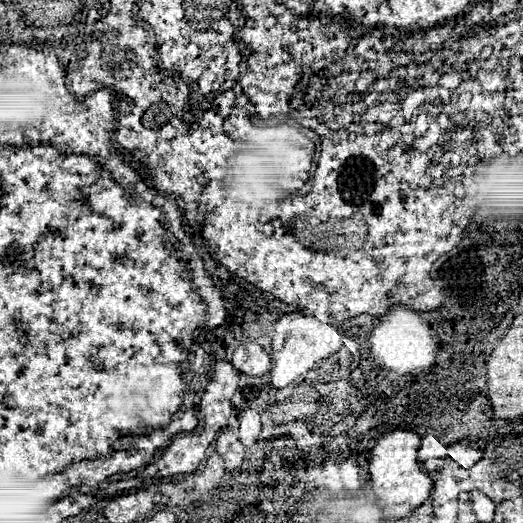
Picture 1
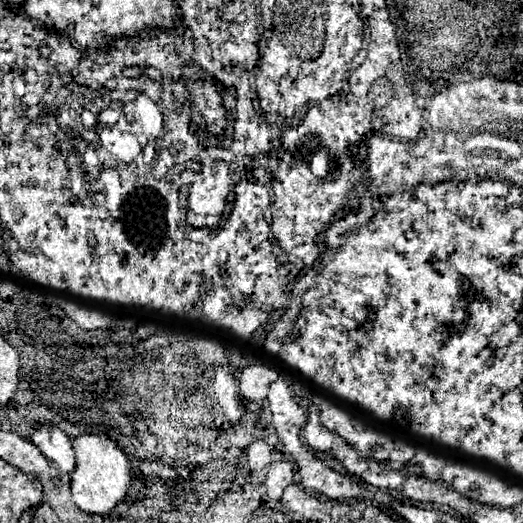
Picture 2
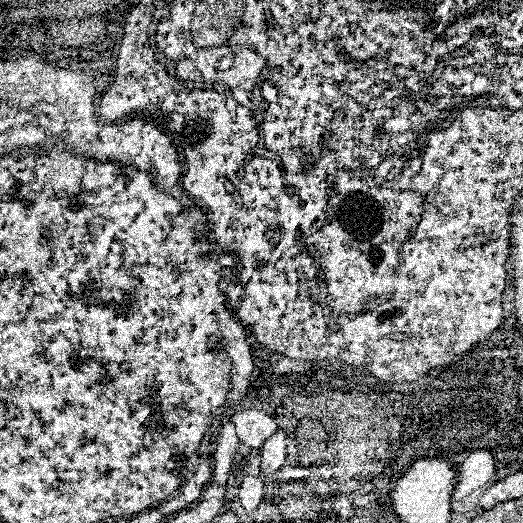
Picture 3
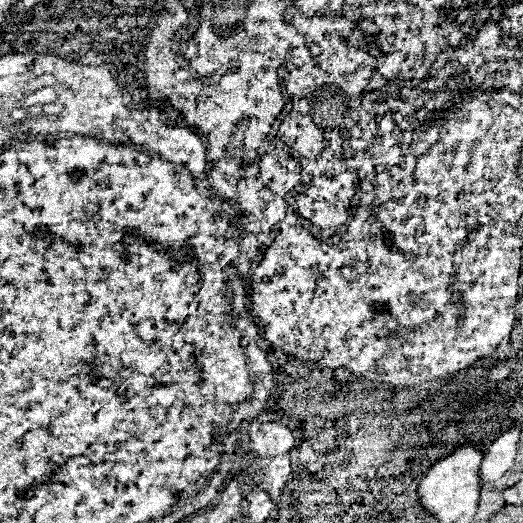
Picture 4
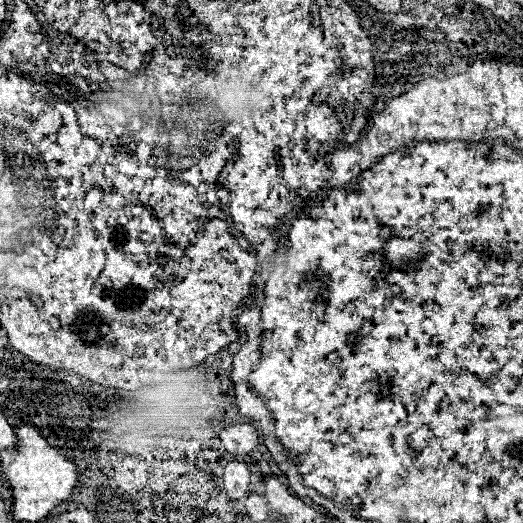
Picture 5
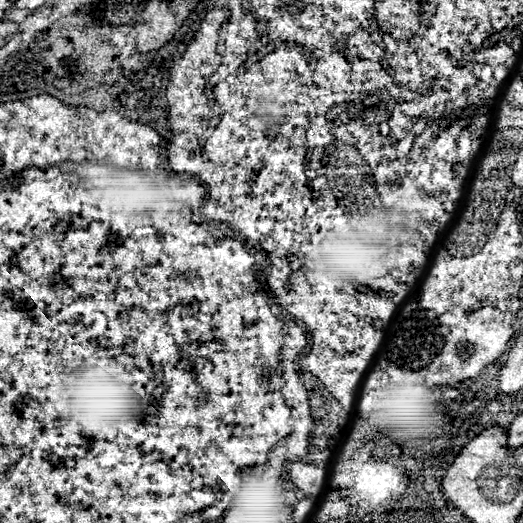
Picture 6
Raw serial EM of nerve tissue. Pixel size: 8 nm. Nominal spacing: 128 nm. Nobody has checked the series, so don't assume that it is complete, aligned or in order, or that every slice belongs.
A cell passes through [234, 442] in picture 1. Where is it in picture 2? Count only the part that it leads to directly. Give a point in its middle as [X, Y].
[281, 475]

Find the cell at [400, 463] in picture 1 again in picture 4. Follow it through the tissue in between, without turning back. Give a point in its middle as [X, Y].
[450, 492]

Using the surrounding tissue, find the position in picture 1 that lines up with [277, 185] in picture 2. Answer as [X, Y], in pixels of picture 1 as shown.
[229, 147]

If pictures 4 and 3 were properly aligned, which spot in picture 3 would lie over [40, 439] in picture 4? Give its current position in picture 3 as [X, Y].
[22, 443]

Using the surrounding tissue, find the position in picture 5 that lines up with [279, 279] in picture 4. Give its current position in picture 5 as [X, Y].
[233, 268]

